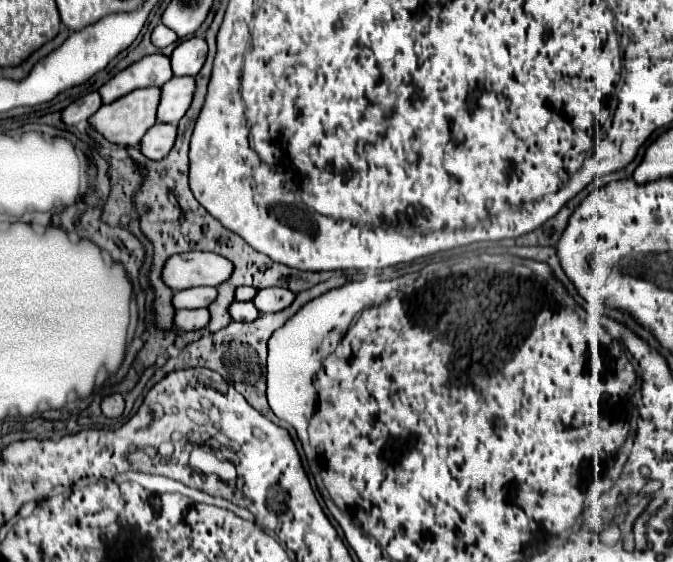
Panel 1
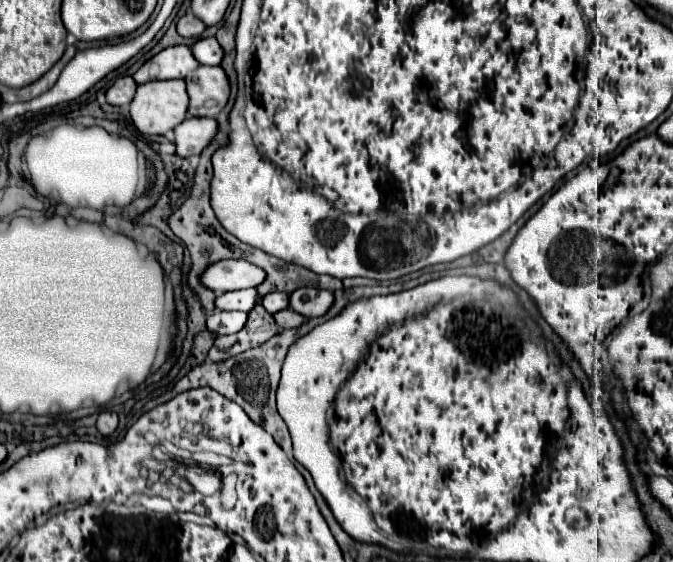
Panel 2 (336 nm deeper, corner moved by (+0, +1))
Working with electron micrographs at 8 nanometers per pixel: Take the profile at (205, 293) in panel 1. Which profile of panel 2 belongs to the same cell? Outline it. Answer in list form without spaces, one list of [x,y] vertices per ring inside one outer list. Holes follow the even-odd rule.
[[[238,289],[238,291],[222,293],[214,301],[216,309],[224,309],[224,311],[250,311],[250,307],[254,307],[256,303],[258,303],[256,289]]]

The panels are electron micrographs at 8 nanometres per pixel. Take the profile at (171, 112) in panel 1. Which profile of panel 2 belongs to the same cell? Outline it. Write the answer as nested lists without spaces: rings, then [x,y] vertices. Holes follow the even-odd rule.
[[[200,65],[190,77],[186,77],[186,89],[190,117],[216,117],[228,101],[230,83],[222,67]]]

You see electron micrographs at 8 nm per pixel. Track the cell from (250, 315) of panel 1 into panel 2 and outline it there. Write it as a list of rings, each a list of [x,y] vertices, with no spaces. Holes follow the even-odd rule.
[[[282,309],[282,311],[274,313],[274,321],[276,321],[276,325],[278,325],[280,329],[288,329],[288,327],[296,329],[296,327],[302,325],[306,319],[304,319],[302,315],[298,315],[296,311],[292,311],[292,309]]]

